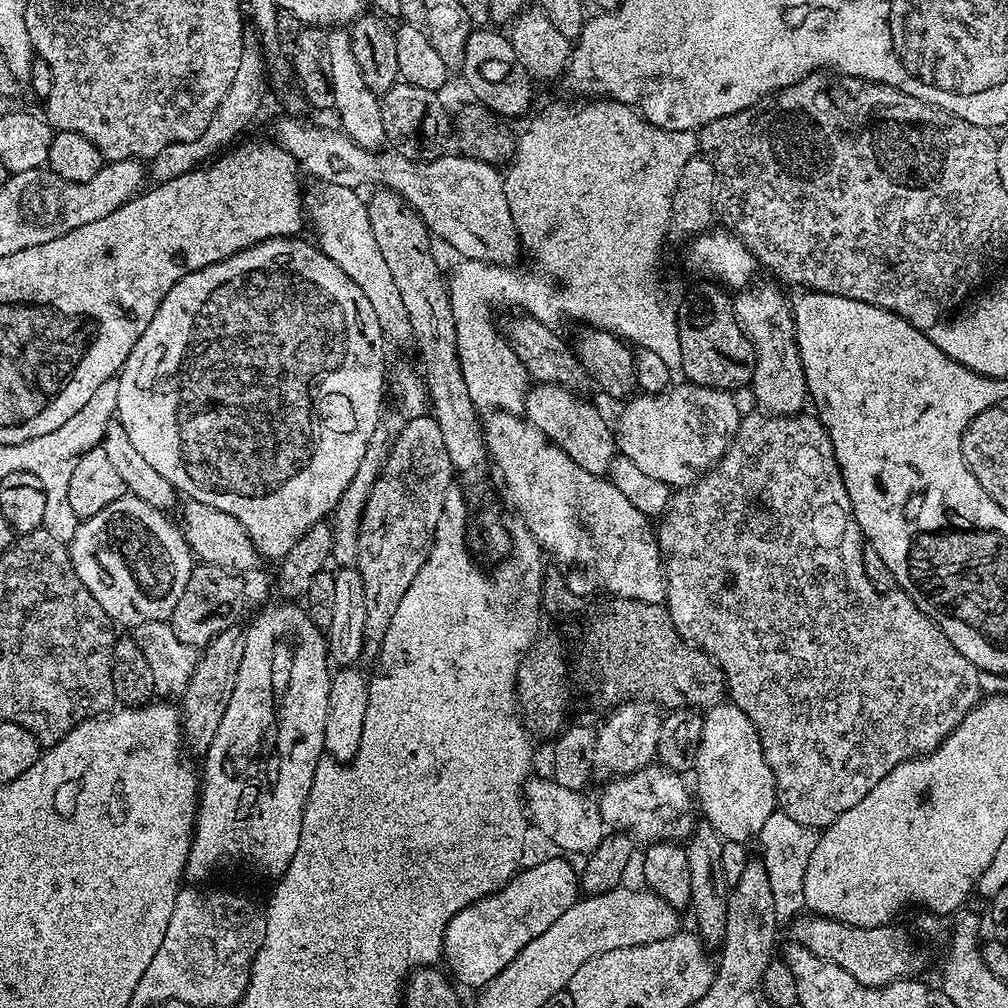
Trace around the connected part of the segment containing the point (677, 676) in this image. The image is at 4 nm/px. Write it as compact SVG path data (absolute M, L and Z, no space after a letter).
M617 598L611 602L609 608L594 613L581 626L580 641L569 664L556 644L549 648L537 647L520 663L516 694L529 733L555 737L565 727L568 707L575 692L580 691L597 696L609 706L633 698L651 698L657 705L665 704L668 710L707 710L725 703L722 670L705 652L684 643L663 603L646 604Z

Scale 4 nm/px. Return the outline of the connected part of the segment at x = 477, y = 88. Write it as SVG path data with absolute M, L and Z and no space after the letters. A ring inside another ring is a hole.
M480 26L468 35L464 51L464 80L468 88L477 96L479 103L487 108L489 113L497 117L524 116L532 108L532 76L518 62L514 54L514 46L507 35L491 32L491 27Z

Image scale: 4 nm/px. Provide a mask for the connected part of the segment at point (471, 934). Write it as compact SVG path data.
M562 859L544 860L533 868L517 871L499 892L462 909L449 922L444 931L442 958L448 962L447 971L456 975L457 985L483 989L518 958L527 944L534 942L538 934L550 930L550 926L581 899L577 869L572 869L571 859Z

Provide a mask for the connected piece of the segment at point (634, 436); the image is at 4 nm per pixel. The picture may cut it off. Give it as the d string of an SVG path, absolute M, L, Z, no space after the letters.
M687 382L669 387L666 392L633 395L623 405L620 421L614 424L619 455L630 458L638 470L658 478L658 482L695 485L701 474L720 463L740 430L742 411L732 396L728 390Z

